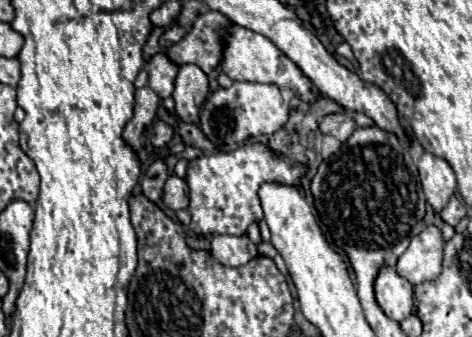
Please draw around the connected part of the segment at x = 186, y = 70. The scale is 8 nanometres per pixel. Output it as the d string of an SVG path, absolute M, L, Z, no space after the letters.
M193 64L181 66L173 92L177 116L183 122L199 124L199 112L207 98L207 92L209 92L209 82L205 72Z

